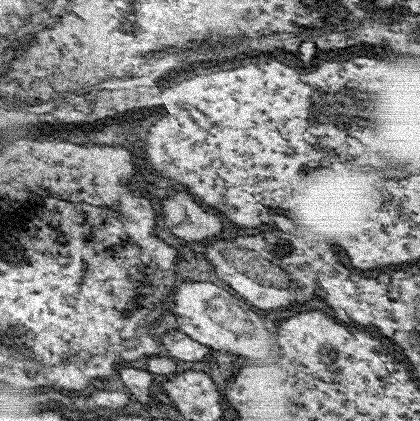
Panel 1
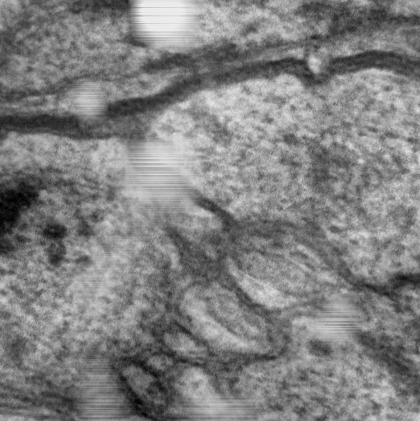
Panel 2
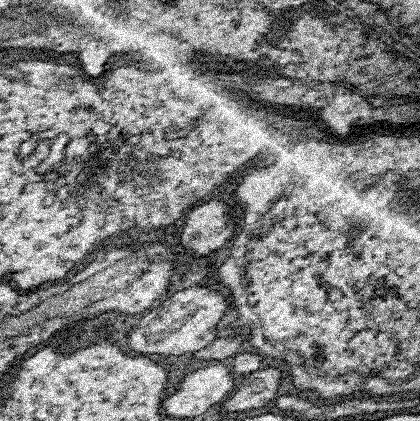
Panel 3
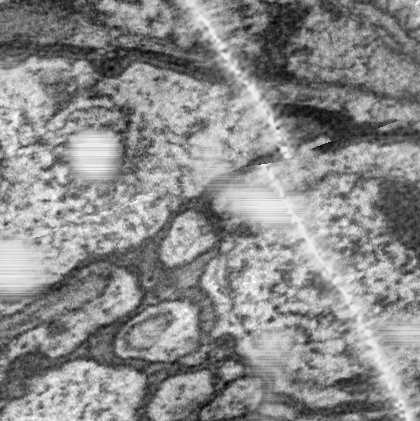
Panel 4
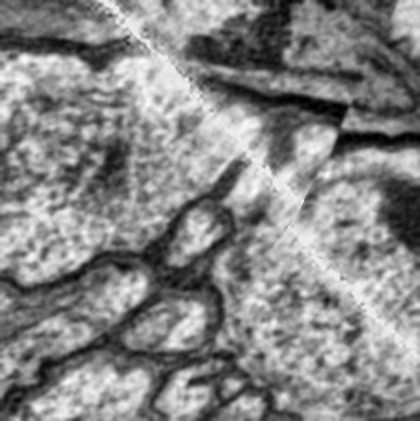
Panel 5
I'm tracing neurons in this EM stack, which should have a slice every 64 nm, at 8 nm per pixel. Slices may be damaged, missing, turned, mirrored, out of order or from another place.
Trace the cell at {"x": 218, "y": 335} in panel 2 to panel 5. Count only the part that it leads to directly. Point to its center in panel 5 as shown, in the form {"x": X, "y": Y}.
{"x": 188, "y": 332}

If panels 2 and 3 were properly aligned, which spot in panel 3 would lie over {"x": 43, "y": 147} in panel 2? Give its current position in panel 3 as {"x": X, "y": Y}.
{"x": 383, "y": 152}

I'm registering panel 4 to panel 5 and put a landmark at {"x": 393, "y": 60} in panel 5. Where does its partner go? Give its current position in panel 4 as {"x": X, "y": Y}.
{"x": 410, "y": 48}

